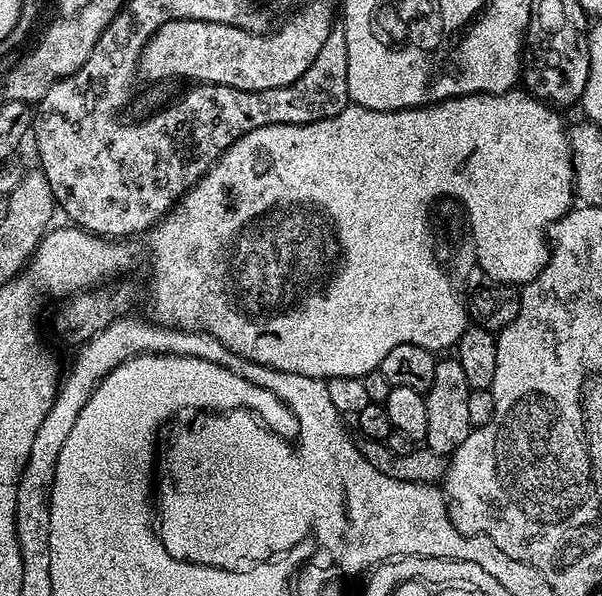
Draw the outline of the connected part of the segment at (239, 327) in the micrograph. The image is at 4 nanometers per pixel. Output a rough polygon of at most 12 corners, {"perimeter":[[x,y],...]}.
{"perimeter":[[529,91],[241,136],[150,308],[246,360],[453,349],[430,196],[525,286],[576,200]]}

